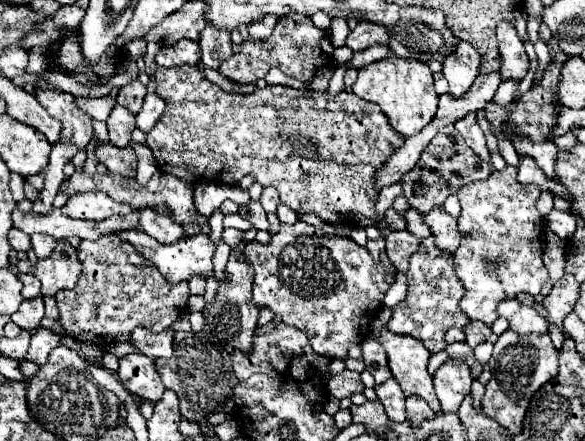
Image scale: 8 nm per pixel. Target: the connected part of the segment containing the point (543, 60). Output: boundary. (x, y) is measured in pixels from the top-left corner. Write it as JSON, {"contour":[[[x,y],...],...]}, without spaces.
{"contour":[[[538,40],[534,48],[536,48],[536,56],[538,56],[538,68],[536,68],[536,72],[534,72],[534,78],[542,78],[542,74],[548,70],[548,64],[550,64],[552,56],[550,56],[548,46],[546,46],[542,40]]]}

